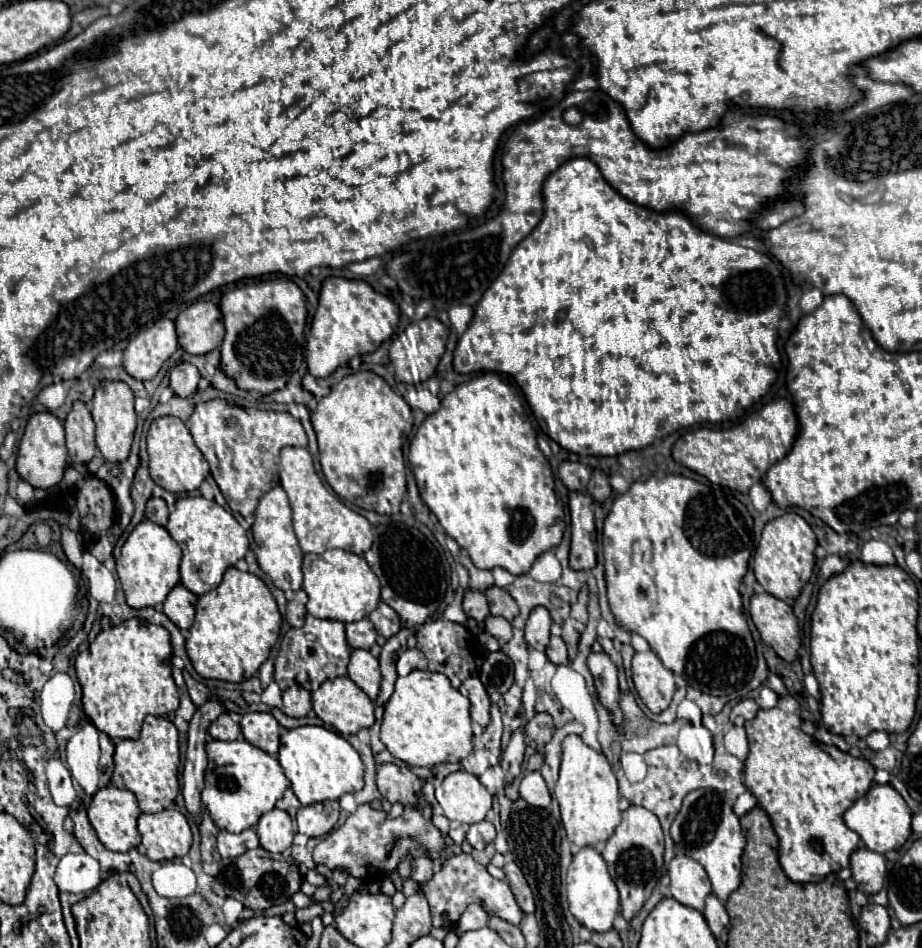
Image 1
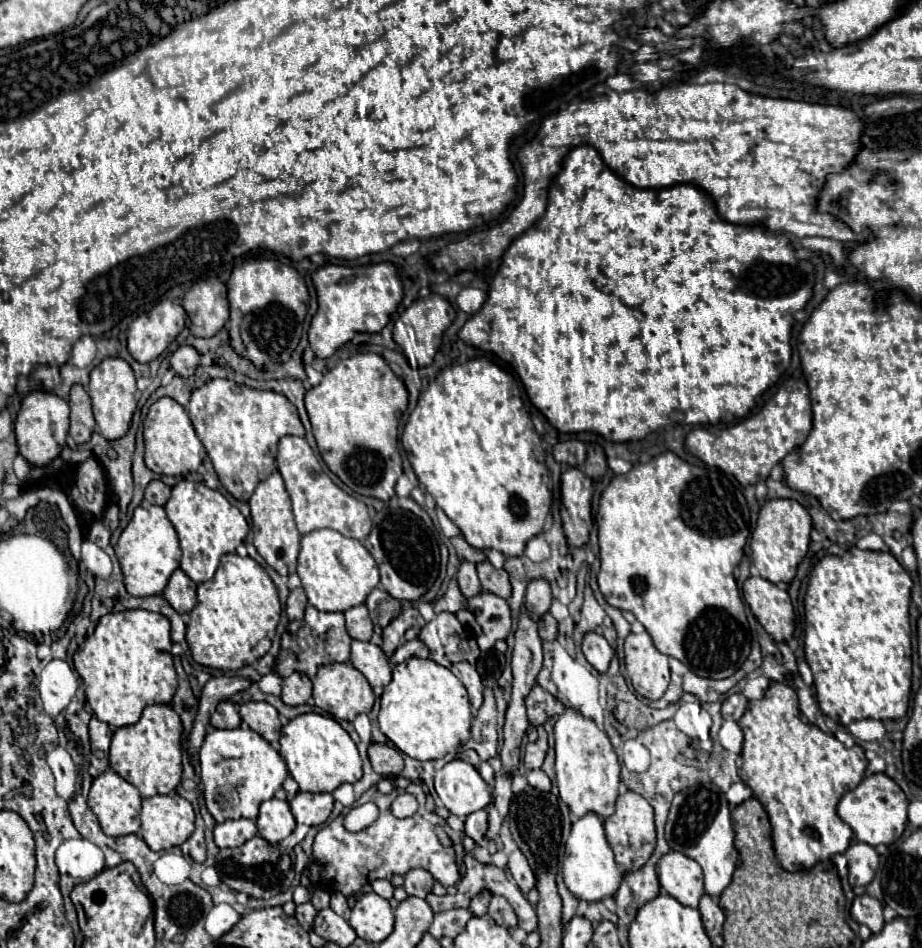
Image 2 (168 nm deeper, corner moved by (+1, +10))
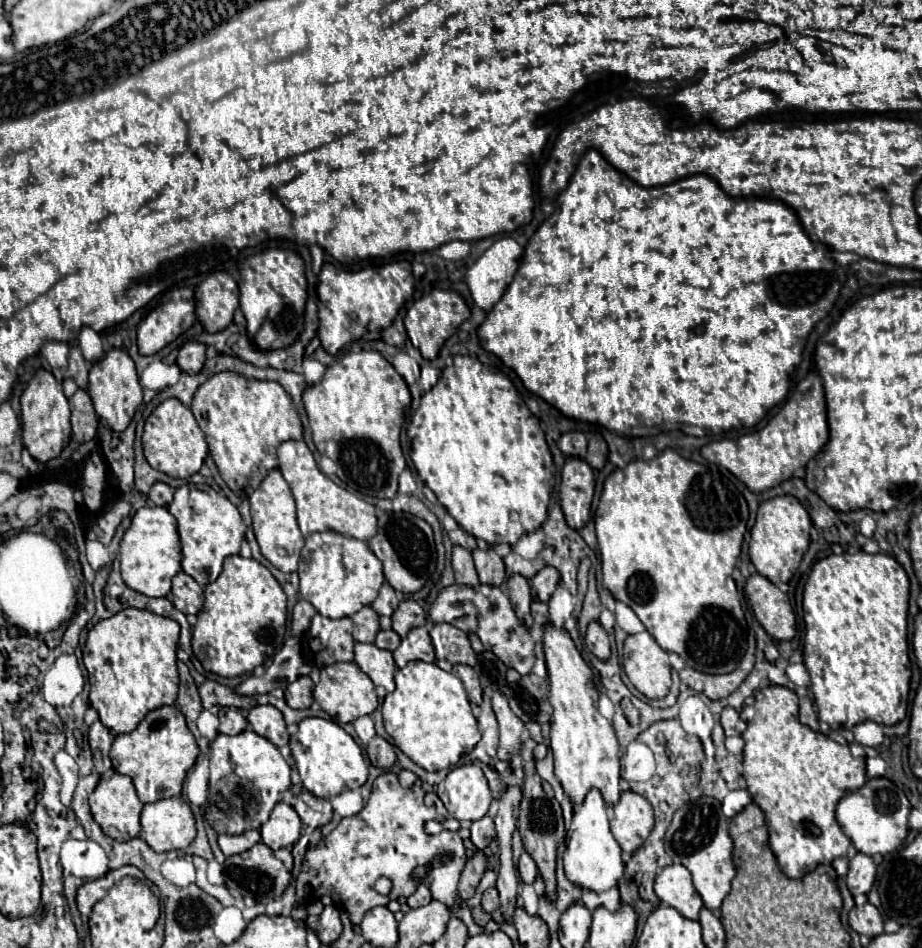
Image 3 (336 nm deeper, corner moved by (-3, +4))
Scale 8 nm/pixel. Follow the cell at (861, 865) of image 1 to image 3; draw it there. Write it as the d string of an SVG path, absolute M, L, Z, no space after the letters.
M857 853L851 859L847 873L847 887L853 896L869 893L869 889L875 883L875 873L877 873L877 865L869 855Z

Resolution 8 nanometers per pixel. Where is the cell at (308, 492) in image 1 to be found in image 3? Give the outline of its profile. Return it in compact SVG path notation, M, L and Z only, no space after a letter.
M305 441L281 443L277 449L277 457L279 457L279 471L289 483L297 503L297 523L303 537L309 537L311 533L321 533L321 531L335 531L341 535L355 537L359 541L369 541L371 537L375 537L377 533L375 507L355 497L353 493L345 491L343 487L335 485L325 473L321 473Z

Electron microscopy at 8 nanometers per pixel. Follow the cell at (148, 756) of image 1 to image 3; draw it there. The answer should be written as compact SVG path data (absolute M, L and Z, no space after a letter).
M165 705L145 715L139 727L131 733L117 735L111 747L113 769L131 777L141 803L155 803L167 797L181 797L181 787L187 771L195 765L199 747L187 729L183 713L177 707Z

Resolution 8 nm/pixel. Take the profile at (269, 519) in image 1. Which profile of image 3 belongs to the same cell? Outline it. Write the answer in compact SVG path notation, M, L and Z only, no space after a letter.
M277 469L271 471L263 479L259 489L251 495L251 517L253 517L255 537L261 547L261 555L283 573L297 571L299 553L305 545L305 539L303 539L297 519L295 519L295 501L293 501L291 489Z

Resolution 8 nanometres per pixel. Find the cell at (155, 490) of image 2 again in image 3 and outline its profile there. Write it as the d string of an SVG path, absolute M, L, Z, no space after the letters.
M155 483L149 491L149 501L153 505L159 505L159 507L167 507L173 499L173 489L165 483Z

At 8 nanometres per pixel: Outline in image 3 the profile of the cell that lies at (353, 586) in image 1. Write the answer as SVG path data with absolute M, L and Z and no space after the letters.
M333 531L315 533L305 539L297 573L301 597L307 599L319 615L329 619L349 617L371 605L385 581L383 565L365 541L351 539Z

